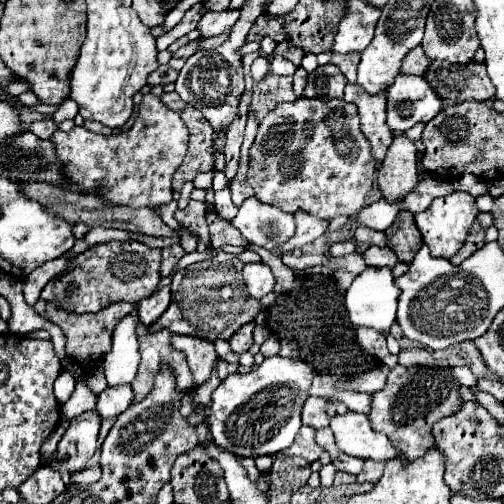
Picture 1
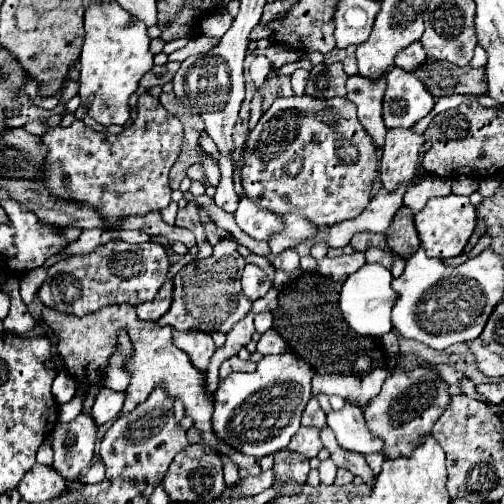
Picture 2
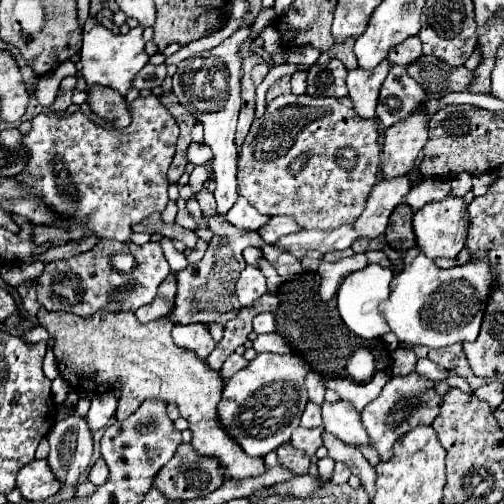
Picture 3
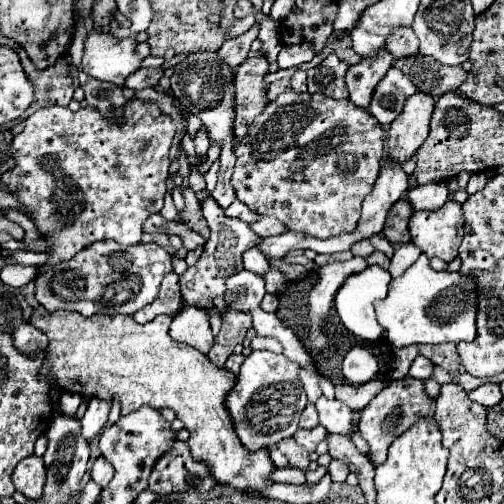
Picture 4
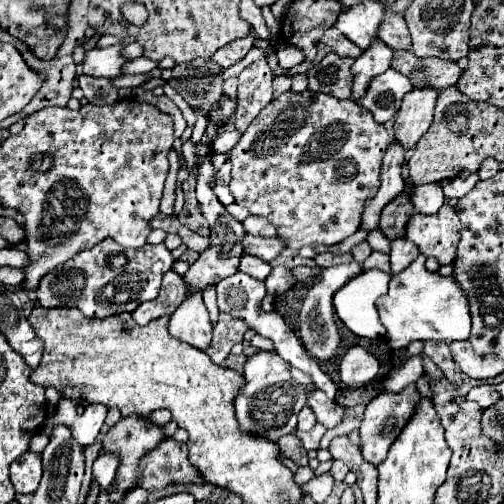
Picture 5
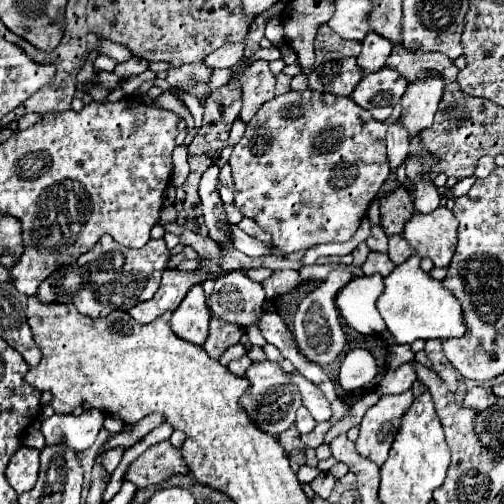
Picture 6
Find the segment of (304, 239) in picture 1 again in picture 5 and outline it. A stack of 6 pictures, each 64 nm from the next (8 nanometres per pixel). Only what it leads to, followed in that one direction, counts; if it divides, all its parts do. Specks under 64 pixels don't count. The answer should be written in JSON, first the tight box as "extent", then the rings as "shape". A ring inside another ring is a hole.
{"extent":[242,216,276,236],"shape":[[[250,216],[242,222],[246,232],[252,236],[276,236],[276,226],[262,216]]]}

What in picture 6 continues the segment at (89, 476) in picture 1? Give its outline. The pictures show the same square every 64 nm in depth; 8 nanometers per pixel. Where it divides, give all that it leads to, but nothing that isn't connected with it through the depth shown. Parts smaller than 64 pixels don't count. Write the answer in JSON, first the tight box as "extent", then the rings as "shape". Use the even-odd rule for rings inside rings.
{"extent":[100,446,124,474],"shape":[[[122,446],[106,450],[106,452],[102,454],[102,460],[100,460],[102,468],[104,468],[108,474],[112,474],[112,472],[116,470],[116,466],[120,464],[120,460],[122,460],[122,454],[124,454],[124,448],[122,448]]]}

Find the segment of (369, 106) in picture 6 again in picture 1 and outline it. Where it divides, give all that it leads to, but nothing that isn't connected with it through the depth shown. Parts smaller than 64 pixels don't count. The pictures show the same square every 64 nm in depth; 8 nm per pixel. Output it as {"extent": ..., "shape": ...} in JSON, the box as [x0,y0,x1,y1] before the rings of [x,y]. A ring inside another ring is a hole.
{"extent":[388,76,442,132],"shape":[[[396,76],[388,88],[388,126],[406,132],[416,124],[430,122],[442,110],[442,100],[422,76]]]}

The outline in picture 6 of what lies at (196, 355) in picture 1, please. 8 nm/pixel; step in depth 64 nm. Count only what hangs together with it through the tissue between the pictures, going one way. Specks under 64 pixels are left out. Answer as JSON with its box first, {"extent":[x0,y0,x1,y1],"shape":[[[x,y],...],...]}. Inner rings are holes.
{"extent":[170,284,210,346],"shape":[[[196,284],[190,288],[182,304],[174,310],[170,328],[178,338],[204,346],[208,338],[208,322],[210,322],[210,310],[204,300],[204,290],[200,284]]]}

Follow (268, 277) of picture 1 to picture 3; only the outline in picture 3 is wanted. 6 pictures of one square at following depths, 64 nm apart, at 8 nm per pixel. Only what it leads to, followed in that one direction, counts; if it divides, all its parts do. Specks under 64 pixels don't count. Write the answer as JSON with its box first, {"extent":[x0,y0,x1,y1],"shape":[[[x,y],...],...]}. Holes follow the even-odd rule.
{"extent":[236,266,266,306],"shape":[[[246,266],[240,274],[240,280],[236,284],[236,296],[242,306],[250,306],[254,300],[258,300],[262,294],[266,294],[266,278],[256,266]]]}

